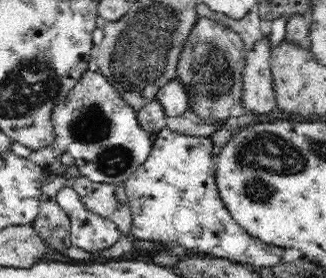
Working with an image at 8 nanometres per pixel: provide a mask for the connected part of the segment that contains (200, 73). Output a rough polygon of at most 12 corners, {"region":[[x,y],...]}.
{"region":[[203,17],[176,77],[201,122],[230,122],[244,41]]}

